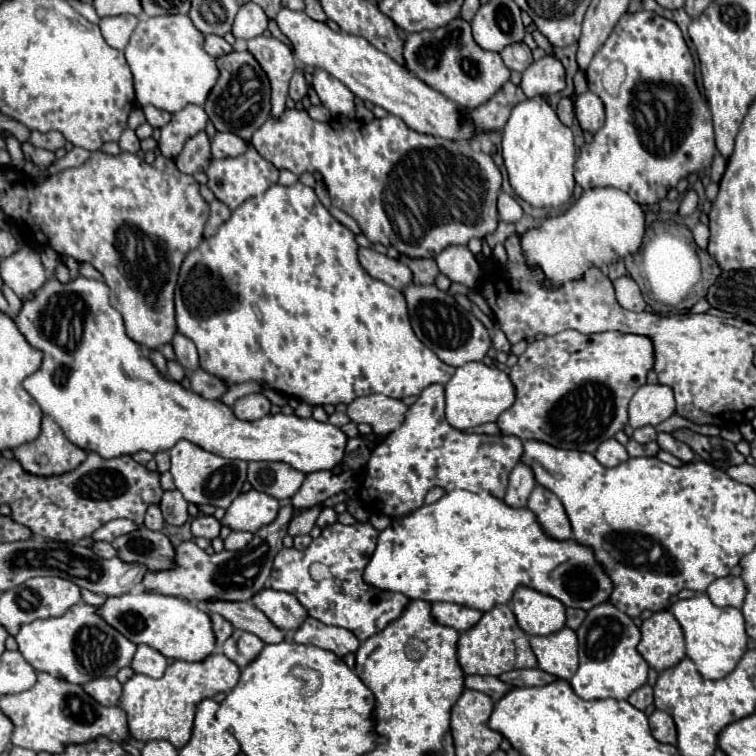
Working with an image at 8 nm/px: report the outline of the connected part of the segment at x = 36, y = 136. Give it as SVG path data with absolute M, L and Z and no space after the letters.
M31 131L31 145L47 149L47 151L57 151L61 147L65 147L65 137L59 131L49 131L49 133L39 133L39 131Z

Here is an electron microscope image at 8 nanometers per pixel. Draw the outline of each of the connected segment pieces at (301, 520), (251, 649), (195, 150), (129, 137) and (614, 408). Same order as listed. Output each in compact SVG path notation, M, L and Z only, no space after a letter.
M311 507L311 509L295 513L295 517L289 523L289 535L295 537L295 535L309 533L315 527L315 519L319 513L321 513L321 507Z
M235 629L231 633L231 637L223 643L223 653L239 667L243 669L247 663L251 663L259 651L263 649L263 641L253 635L253 633L247 633L247 631L241 631L241 629Z
M205 131L187 139L187 143L183 145L183 151L175 159L177 169L187 175L195 171L205 171L209 163L211 163L211 151L209 151L209 139Z
M125 129L119 137L119 147L121 151L129 151L129 153L139 153L141 147L139 147L139 139L135 135L133 129Z
M567 329L541 341L533 341L509 371L517 397L515 403L499 415L499 433L515 435L521 441L545 441L557 449L595 453L603 441L611 439L627 425L627 405L635 391L647 383L647 371L653 369L653 361L653 343L643 335L625 335L619 331L583 335L579 331Z

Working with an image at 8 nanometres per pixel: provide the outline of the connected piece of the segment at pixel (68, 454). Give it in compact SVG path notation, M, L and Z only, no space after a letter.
M43 417L41 433L35 441L15 449L15 459L25 471L33 475L61 475L79 467L87 457L85 449L79 449L59 429L51 417Z

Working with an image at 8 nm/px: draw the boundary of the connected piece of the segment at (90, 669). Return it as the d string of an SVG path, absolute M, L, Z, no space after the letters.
M87 603L73 605L65 615L53 619L37 619L29 625L23 625L15 637L19 643L21 655L31 663L35 671L45 671L53 677L65 679L69 683L83 685L91 679L113 677L119 669L131 665L137 645L107 625L97 613L95 607Z

